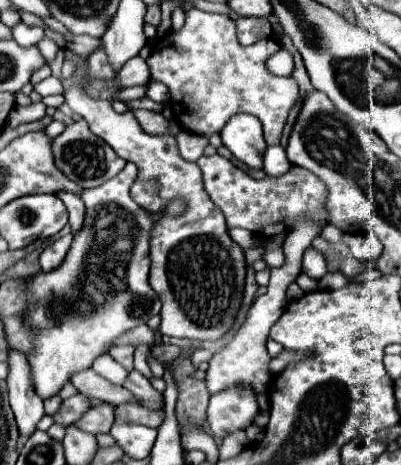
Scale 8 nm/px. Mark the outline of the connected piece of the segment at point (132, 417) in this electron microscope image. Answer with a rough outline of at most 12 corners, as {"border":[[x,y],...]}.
{"border":[[140,404],[116,408],[118,422],[146,424],[158,428],[164,412],[152,412]]}

